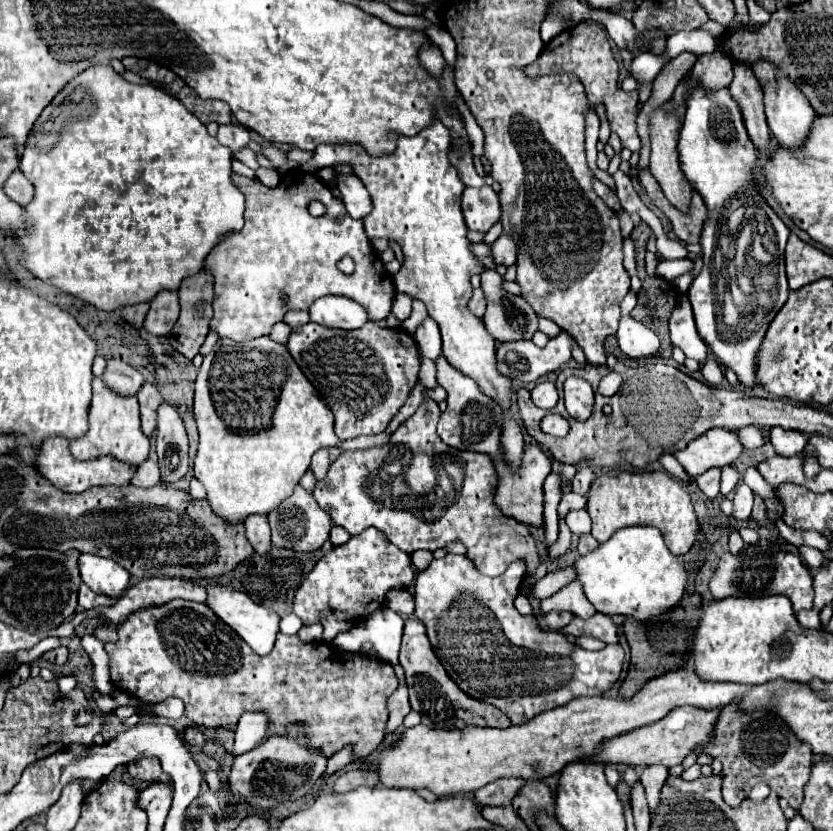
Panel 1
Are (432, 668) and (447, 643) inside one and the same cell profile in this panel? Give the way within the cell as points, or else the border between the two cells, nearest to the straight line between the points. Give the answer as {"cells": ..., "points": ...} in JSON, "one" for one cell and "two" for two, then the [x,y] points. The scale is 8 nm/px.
{"cells":"two","points":[[413,617],[418,618],[419,622],[424,624],[430,645],[436,657],[444,666],[446,673],[452,678],[452,681],[466,695],[478,699]]}

